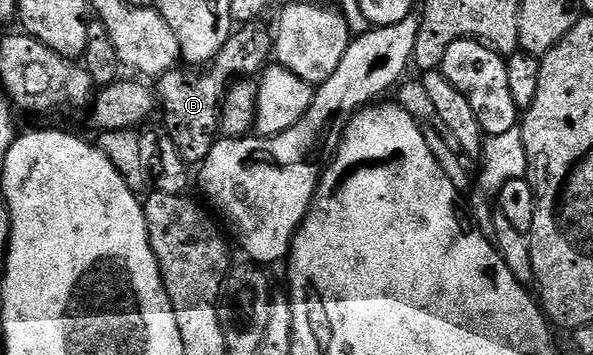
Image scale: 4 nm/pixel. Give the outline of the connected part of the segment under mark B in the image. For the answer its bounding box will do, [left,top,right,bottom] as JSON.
[156,22,274,165]

